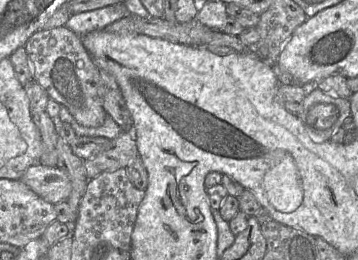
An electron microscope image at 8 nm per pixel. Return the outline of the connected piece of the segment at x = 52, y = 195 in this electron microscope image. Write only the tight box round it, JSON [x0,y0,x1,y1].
[20,165,71,205]

